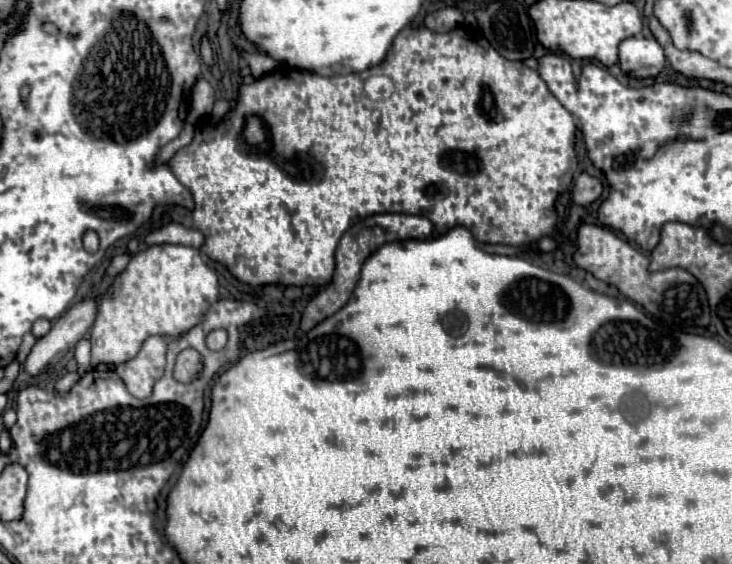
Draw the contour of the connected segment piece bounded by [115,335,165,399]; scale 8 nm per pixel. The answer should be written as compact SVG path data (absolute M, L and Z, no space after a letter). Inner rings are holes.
M153 335L145 339L139 353L121 365L115 367L115 373L123 379L129 393L137 399L151 395L151 389L157 379L163 377L165 369L165 339Z

